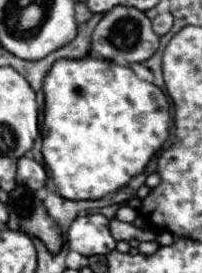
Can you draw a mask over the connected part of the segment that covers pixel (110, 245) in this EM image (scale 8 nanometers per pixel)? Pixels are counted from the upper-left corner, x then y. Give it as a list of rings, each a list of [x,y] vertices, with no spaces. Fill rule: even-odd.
[[[82,215],[70,225],[68,247],[80,255],[108,255],[116,249],[116,241],[110,235],[108,219],[104,215]]]

